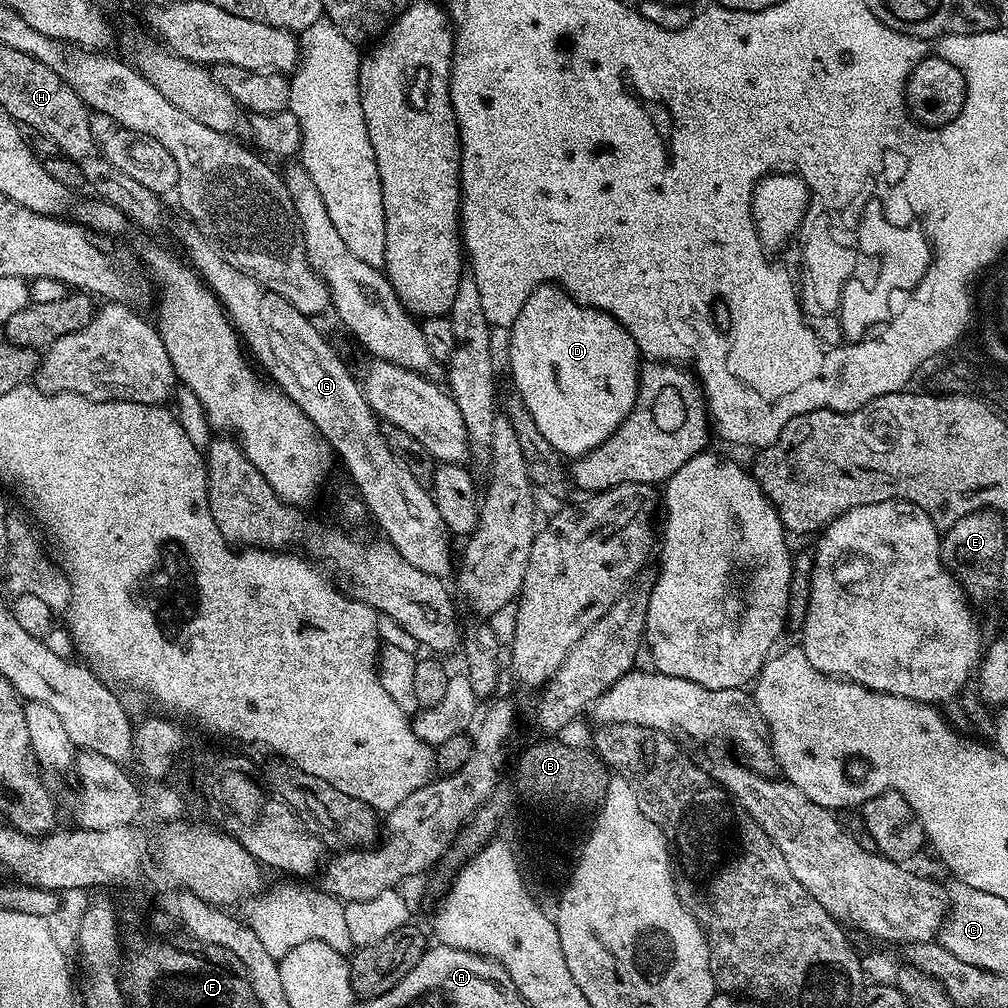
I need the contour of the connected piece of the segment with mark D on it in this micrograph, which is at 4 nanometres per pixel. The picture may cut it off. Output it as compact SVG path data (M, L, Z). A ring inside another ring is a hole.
M547 284L537 288L526 306L522 308L518 318L512 323L510 335L512 337L508 340L508 364L512 367L512 380L516 383L515 395L522 398L526 410L532 415L534 426L540 431L542 438L546 438L546 442L550 442L550 446L554 446L554 450L561 456L577 458L584 456L587 452L594 451L596 447L606 442L616 431L621 429L621 424L628 416L633 415L638 404L637 392L641 378L642 357L634 338L630 338L624 325L618 323L610 314L600 312L596 308L586 308L583 304L578 304L565 295L557 285Z

